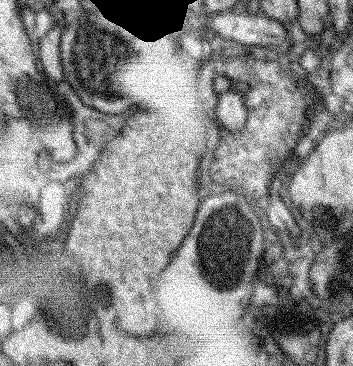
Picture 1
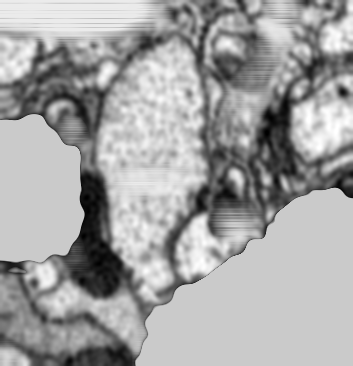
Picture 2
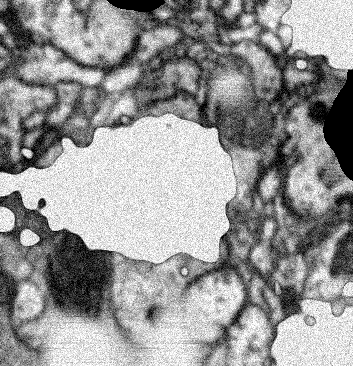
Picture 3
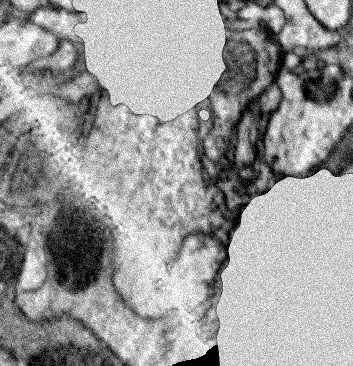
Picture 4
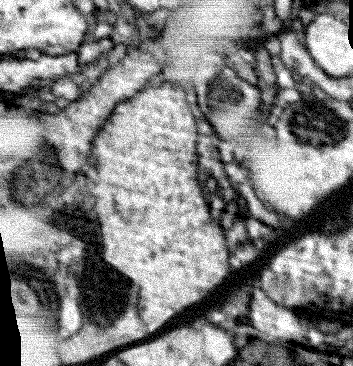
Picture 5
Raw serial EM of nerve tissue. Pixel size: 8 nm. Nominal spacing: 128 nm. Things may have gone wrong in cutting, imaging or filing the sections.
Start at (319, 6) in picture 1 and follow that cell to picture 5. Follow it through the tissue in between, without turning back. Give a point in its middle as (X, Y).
(334, 48)

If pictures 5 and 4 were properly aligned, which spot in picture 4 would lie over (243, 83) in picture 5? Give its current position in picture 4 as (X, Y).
(249, 52)

